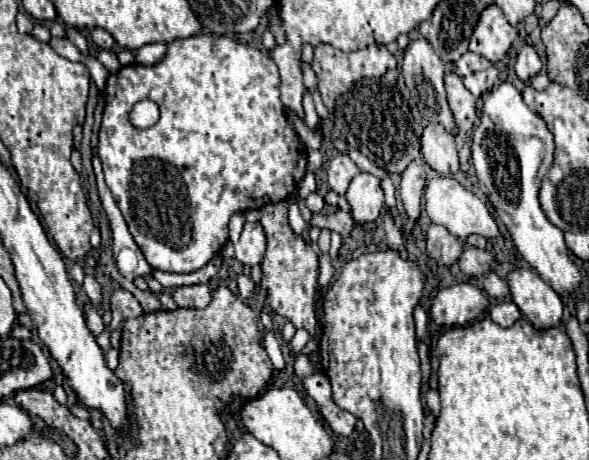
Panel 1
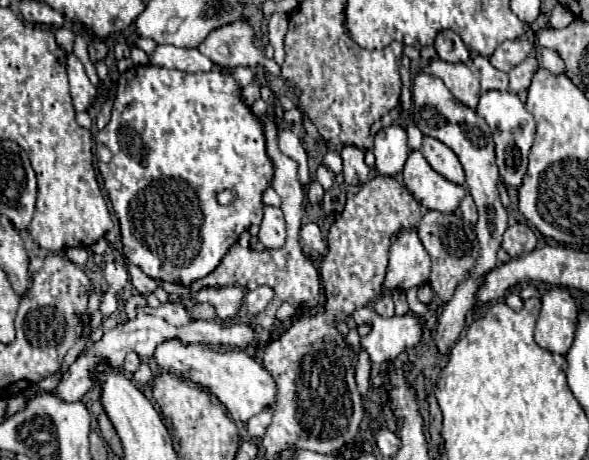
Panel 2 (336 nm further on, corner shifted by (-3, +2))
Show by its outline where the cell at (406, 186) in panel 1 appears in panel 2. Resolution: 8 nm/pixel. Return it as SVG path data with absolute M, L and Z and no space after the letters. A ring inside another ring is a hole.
M401 231L397 243L393 243L389 251L389 265L383 283L385 289L407 291L409 287L419 287L429 281L429 271L431 259L417 237L417 231Z

